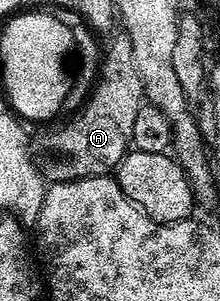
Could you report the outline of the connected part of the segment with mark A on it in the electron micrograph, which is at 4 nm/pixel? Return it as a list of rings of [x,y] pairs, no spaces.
[[[116,32],[111,39],[105,45],[105,56],[97,73],[99,82],[91,98],[84,103],[83,110],[68,121],[60,120],[40,128],[43,130],[36,137],[34,134],[30,142],[35,165],[48,182],[76,181],[114,174],[121,159],[132,148],[133,123],[136,122],[137,111],[145,103],[143,84],[133,59],[133,43],[129,43],[126,33]]]

